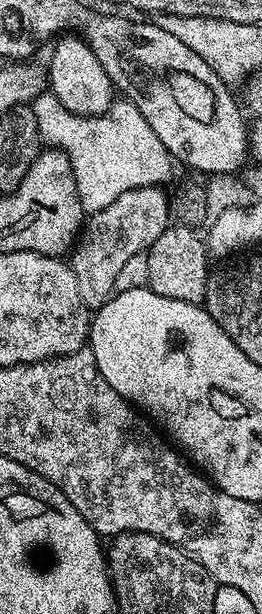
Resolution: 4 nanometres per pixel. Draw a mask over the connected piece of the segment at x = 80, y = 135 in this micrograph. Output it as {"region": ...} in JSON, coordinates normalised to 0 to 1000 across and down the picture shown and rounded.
{"region":[[[172,150],[126,161],[115,171],[130,182],[130,195],[145,202],[156,233],[252,248],[275,269],[298,319],[324,350],[370,349],[389,339],[435,332],[435,326],[450,326],[450,319],[466,319],[485,309],[546,303],[611,303],[656,283],[656,270],[664,272],[656,252],[641,249],[618,228],[603,228],[557,189],[542,189],[542,182],[496,164],[431,164],[412,179],[385,186],[275,186],[195,150]]]}

